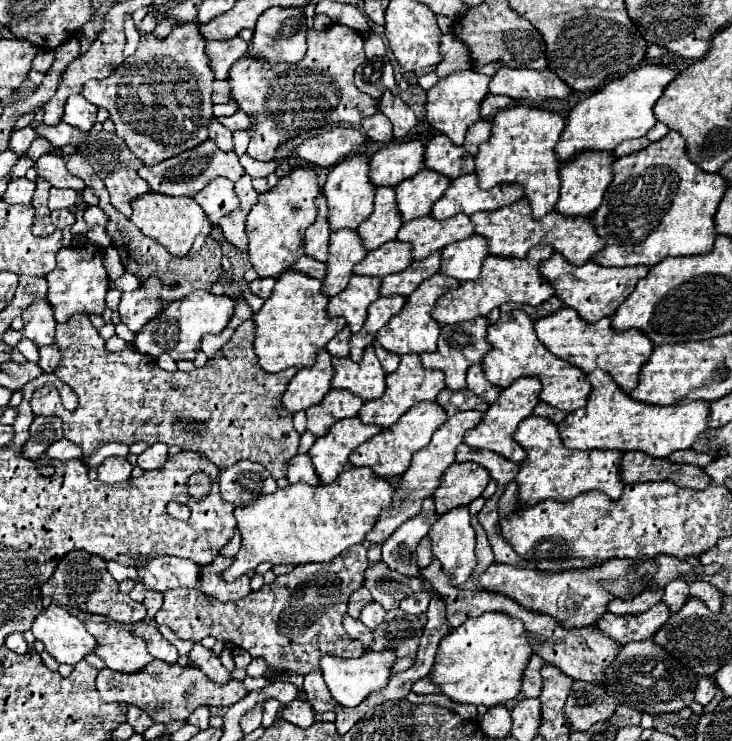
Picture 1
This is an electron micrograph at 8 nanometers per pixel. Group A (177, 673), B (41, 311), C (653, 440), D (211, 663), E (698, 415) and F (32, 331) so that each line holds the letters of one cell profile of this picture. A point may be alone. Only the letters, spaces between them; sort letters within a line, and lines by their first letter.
A
B F
C E
D

